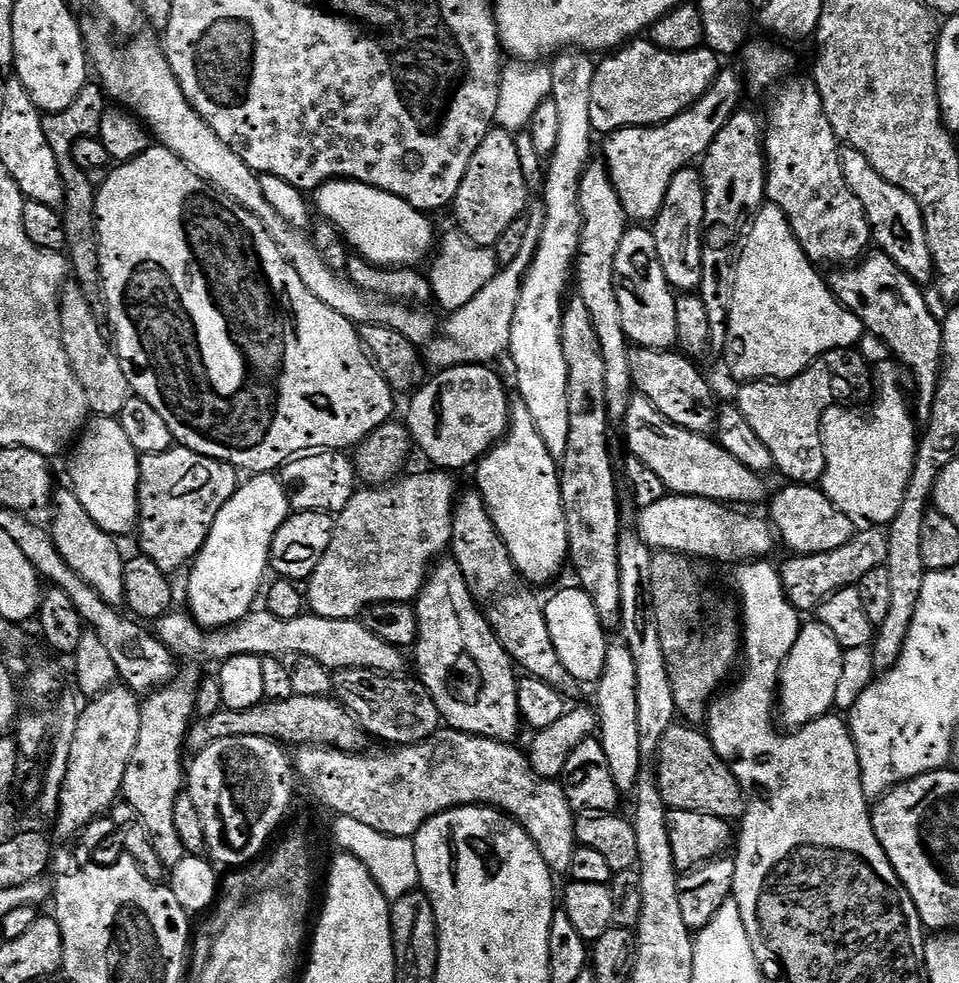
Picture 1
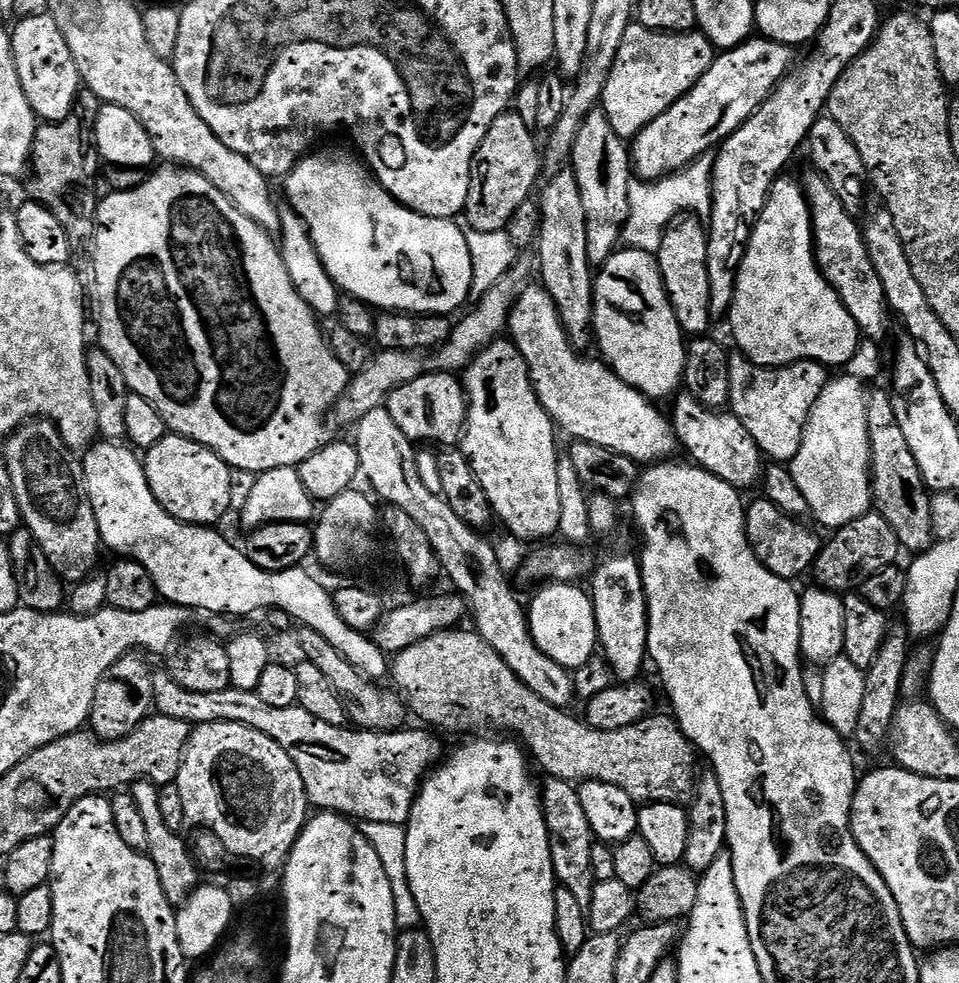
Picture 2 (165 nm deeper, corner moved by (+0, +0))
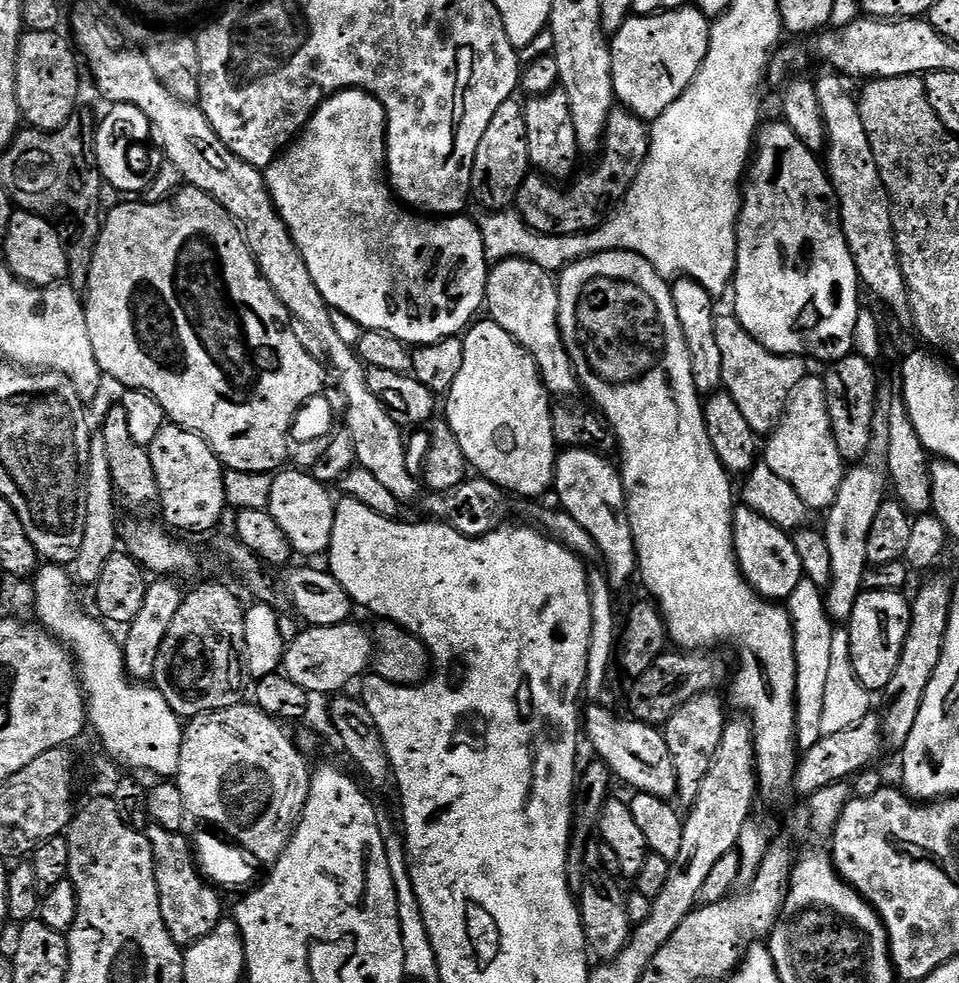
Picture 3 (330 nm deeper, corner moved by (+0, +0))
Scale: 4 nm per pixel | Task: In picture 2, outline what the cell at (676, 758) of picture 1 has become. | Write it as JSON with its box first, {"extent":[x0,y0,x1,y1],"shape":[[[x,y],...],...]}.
{"extent":[390,630,698,805],"shape":[[[445,630],[442,632],[435,632],[430,638],[422,638],[422,642],[414,642],[414,646],[406,646],[406,650],[395,653],[394,659],[390,664],[390,677],[394,683],[395,691],[404,698],[407,703],[407,711],[417,716],[421,720],[421,725],[427,726],[432,730],[439,730],[444,732],[468,732],[464,734],[484,734],[487,728],[493,728],[493,733],[508,734],[504,732],[513,732],[515,739],[526,749],[527,755],[536,758],[540,763],[540,768],[551,779],[554,780],[570,780],[573,782],[583,782],[586,780],[597,780],[603,784],[610,786],[618,786],[622,790],[626,790],[626,794],[630,794],[630,798],[639,802],[641,805],[645,804],[678,804],[683,805],[685,802],[693,799],[698,783],[698,771],[696,772],[696,759],[698,753],[694,745],[688,741],[686,734],[680,729],[679,724],[671,715],[659,716],[653,714],[647,716],[644,720],[639,720],[634,726],[626,726],[623,730],[598,730],[592,728],[583,719],[580,720],[576,716],[571,716],[571,711],[559,708],[558,706],[550,706],[550,702],[546,702],[546,698],[538,698],[538,694],[534,694],[534,690],[530,690],[525,684],[520,681],[518,674],[514,674],[514,670],[510,670],[510,666],[506,666],[506,662],[502,662],[502,658],[498,654],[498,650],[494,650],[494,646],[490,646],[490,642],[486,642],[480,637],[479,632],[469,630],[469,632],[460,632],[461,630]]]}

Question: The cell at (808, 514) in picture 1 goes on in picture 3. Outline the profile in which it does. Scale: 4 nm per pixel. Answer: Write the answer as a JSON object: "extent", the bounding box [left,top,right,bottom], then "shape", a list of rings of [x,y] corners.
{"extent":[732,506,805,601],"shape":[[[740,506],[733,511],[732,549],[736,551],[736,566],[746,582],[765,600],[787,601],[798,582],[805,579],[802,558],[798,558],[798,550],[794,550],[791,535],[754,510]]]}

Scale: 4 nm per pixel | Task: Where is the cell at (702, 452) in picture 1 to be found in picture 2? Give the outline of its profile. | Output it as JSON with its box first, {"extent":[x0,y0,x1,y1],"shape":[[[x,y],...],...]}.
{"extent":[507,286,678,466],"shape":[[[531,286],[525,287],[523,291],[517,295],[516,304],[512,308],[511,314],[509,314],[507,331],[510,333],[510,339],[515,344],[516,349],[522,354],[522,358],[528,363],[528,371],[532,374],[532,384],[536,387],[536,393],[538,398],[542,402],[542,406],[548,412],[548,416],[553,420],[561,429],[564,428],[572,435],[573,441],[585,440],[586,442],[594,442],[594,446],[606,446],[610,450],[614,450],[618,454],[626,454],[626,458],[636,461],[641,466],[651,466],[657,462],[664,462],[669,459],[668,456],[672,451],[677,451],[678,441],[676,439],[675,431],[670,423],[669,417],[664,416],[659,412],[657,405],[653,401],[649,400],[648,397],[643,396],[637,388],[631,388],[626,382],[622,382],[622,378],[618,378],[615,372],[612,371],[611,367],[603,359],[595,358],[596,360],[584,360],[585,358],[581,353],[577,352],[572,347],[571,342],[568,341],[568,335],[564,329],[564,323],[560,320],[558,310],[554,306],[554,298],[550,296],[547,290],[542,286],[535,286],[536,288],[530,288]]]}

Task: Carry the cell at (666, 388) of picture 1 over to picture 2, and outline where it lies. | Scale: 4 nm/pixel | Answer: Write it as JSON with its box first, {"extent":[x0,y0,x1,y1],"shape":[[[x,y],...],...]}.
{"extent":[670,394,766,490],"shape":[[[687,394],[675,397],[670,423],[675,431],[681,449],[689,452],[691,459],[710,474],[722,478],[731,488],[745,490],[761,483],[766,467],[766,457],[760,451],[758,442],[754,442],[750,430],[733,416],[731,411],[707,408],[698,398]]]}

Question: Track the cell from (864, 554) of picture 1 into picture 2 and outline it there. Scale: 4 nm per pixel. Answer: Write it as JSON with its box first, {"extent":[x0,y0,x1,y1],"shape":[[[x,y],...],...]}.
{"extent":[814,510,902,594],"shape":[[[869,510],[862,518],[835,529],[831,536],[832,541],[829,544],[827,541],[821,547],[814,565],[814,573],[816,572],[815,583],[821,588],[828,589],[829,592],[848,594],[853,590],[858,590],[862,586],[862,582],[866,582],[866,578],[870,578],[870,574],[878,574],[878,570],[897,563],[901,559],[899,556],[902,556],[898,534],[894,534],[894,529],[890,526],[890,522],[886,522],[886,518],[882,518],[879,512],[875,510]]]}

